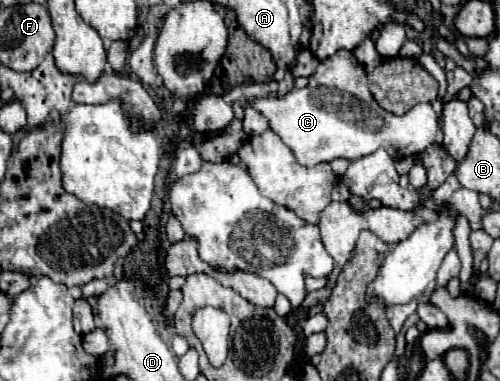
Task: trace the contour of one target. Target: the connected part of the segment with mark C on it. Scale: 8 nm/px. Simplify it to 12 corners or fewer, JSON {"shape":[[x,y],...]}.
{"shape":[[350,52],[324,60],[306,88],[244,108],[302,166],[398,160],[436,142],[436,114],[382,110]]}

